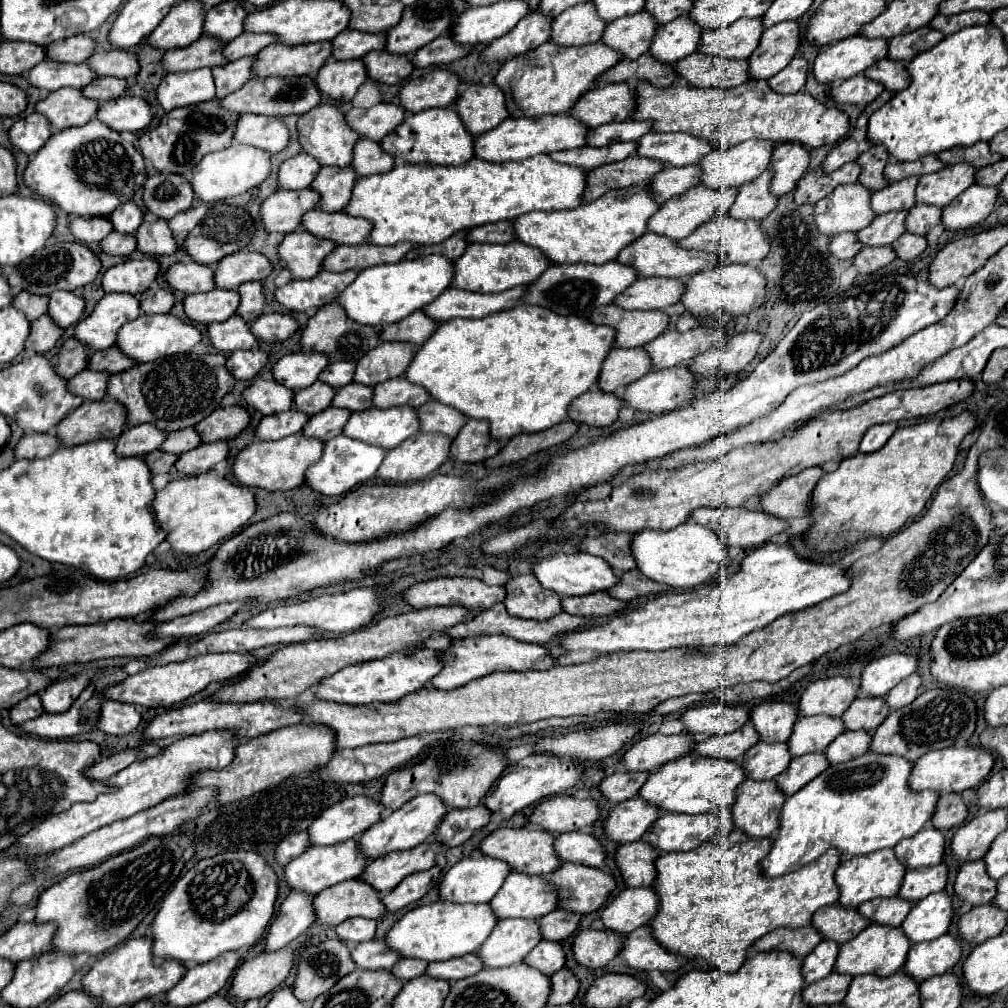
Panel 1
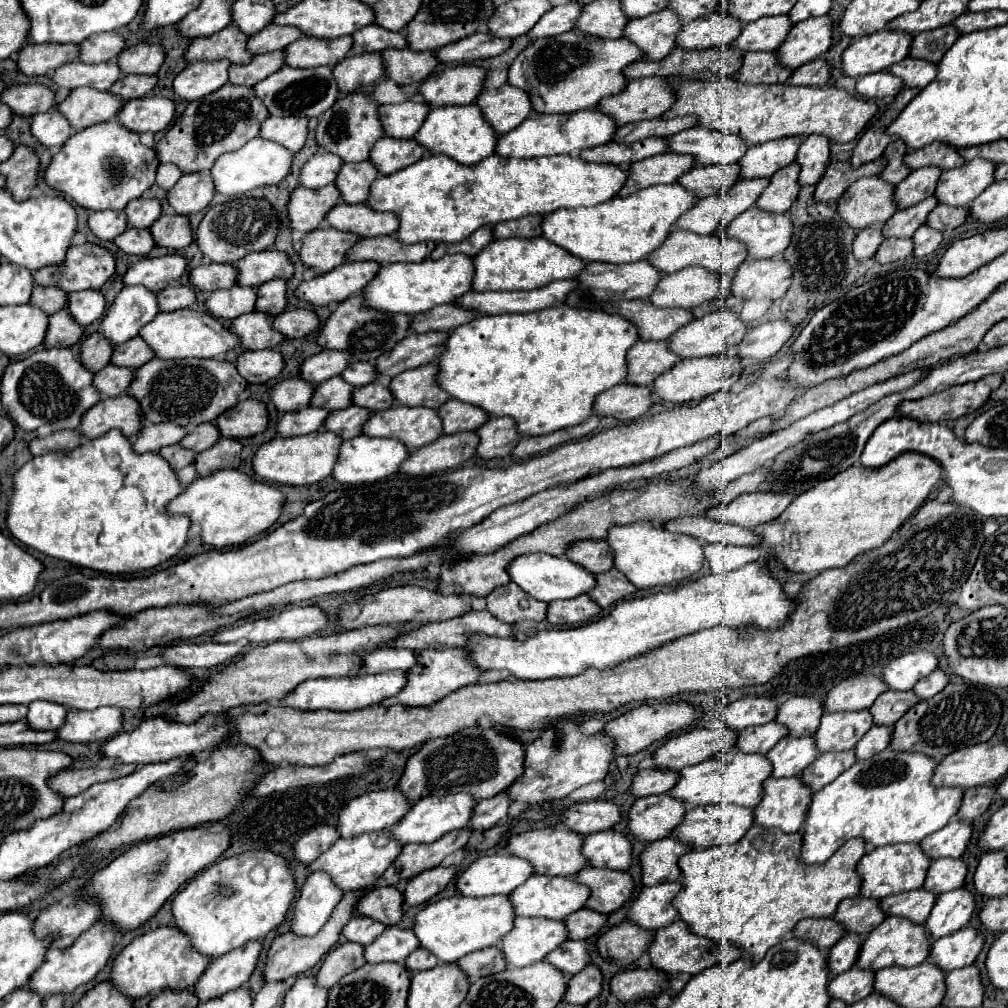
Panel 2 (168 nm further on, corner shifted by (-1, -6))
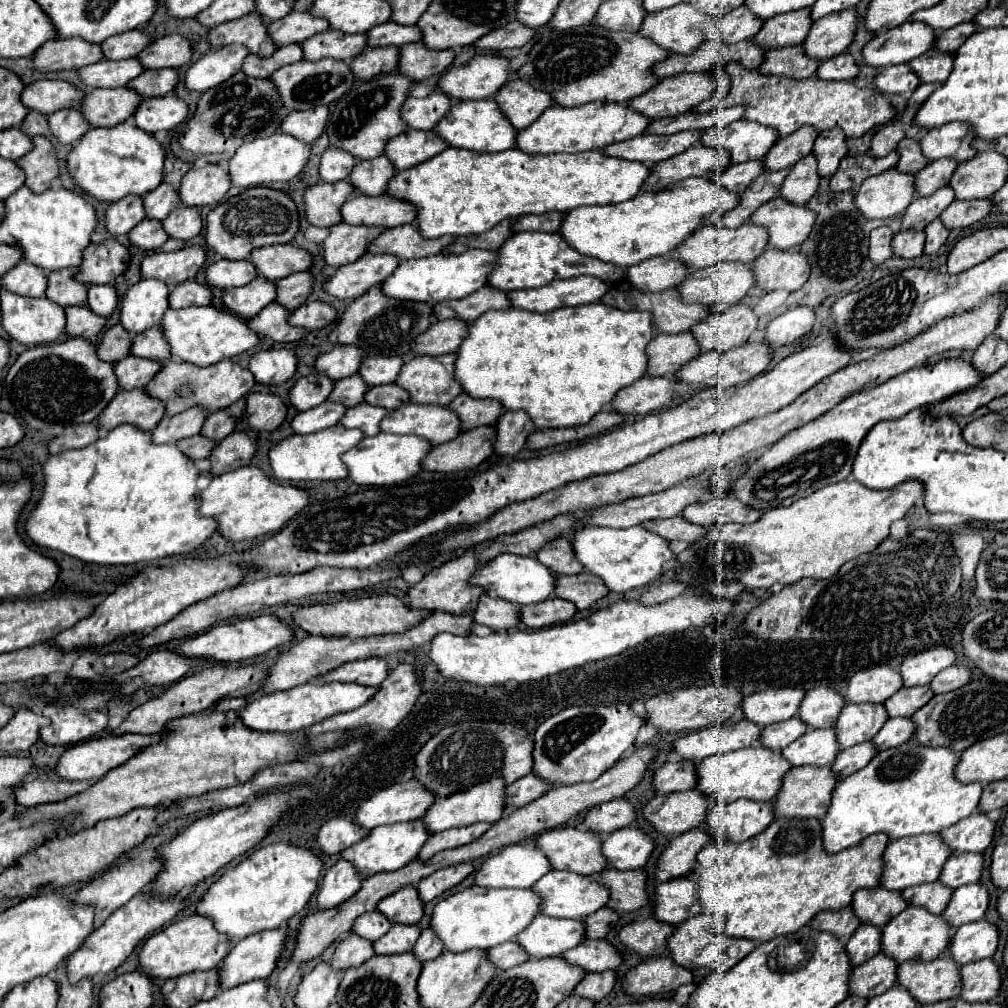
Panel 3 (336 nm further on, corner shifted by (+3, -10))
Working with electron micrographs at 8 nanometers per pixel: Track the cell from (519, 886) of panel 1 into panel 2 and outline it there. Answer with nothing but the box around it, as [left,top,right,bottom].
[508,874,588,920]

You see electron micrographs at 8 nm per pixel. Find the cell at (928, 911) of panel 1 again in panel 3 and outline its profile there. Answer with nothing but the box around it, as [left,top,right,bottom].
[944,884,990,926]

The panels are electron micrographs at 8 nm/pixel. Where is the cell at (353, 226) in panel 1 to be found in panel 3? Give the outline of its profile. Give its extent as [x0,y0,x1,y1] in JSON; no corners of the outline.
[342,194,416,226]

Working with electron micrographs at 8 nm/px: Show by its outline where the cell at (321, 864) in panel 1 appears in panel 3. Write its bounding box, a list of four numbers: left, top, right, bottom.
[342,820,430,876]

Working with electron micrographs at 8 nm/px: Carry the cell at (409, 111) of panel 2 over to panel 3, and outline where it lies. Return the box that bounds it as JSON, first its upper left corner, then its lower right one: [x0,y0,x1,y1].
[402,90,452,130]

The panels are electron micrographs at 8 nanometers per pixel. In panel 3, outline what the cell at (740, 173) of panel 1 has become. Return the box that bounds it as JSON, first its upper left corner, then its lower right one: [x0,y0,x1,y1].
[764,128,818,170]

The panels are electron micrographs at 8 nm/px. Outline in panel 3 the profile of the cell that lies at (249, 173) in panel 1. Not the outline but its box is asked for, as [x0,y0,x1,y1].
[228,132,312,188]

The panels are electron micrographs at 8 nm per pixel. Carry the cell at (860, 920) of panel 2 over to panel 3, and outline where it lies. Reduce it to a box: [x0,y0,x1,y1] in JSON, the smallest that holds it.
[852,888,910,926]

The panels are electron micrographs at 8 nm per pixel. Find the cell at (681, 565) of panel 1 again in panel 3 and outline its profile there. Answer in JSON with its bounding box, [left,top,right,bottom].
[572,526,674,592]

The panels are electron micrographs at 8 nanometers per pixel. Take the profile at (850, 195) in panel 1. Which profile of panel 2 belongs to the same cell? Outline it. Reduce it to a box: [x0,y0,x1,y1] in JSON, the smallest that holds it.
[838,176,896,230]

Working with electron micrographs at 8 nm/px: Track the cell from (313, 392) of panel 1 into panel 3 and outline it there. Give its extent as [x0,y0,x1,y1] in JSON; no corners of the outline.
[328,374,368,408]

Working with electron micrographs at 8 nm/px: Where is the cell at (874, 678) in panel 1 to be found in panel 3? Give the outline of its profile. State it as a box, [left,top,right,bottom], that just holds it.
[898,646,956,686]

